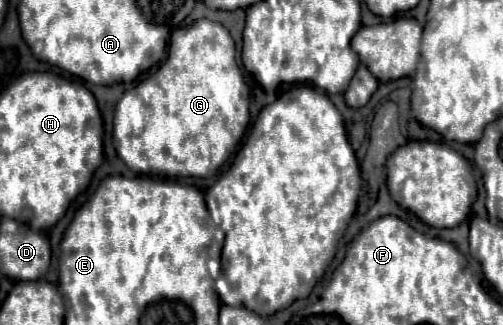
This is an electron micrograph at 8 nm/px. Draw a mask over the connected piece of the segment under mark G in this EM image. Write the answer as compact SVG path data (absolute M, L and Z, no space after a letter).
M196 20L170 36L164 64L136 88L128 90L114 112L114 144L124 164L138 174L150 176L214 176L240 142L248 122L250 100L242 70L236 64L236 46L230 32L212 20Z

